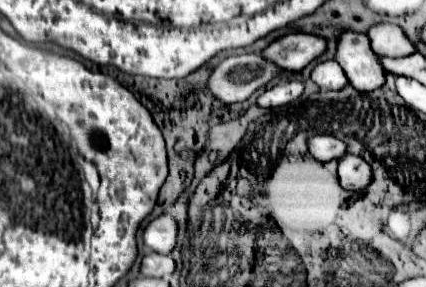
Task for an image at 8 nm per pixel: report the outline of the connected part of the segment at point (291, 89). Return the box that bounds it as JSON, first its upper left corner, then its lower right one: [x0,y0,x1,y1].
[258,82,304,108]

